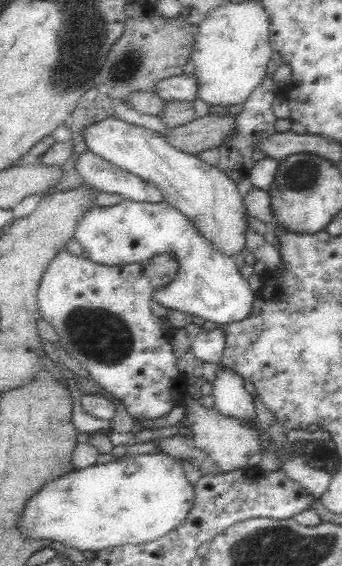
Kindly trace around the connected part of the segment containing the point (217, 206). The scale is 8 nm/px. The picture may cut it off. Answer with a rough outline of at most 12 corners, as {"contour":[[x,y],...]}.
{"contour":[[114,115],[87,149],[153,184],[215,248],[245,248],[243,198],[223,171]]}

